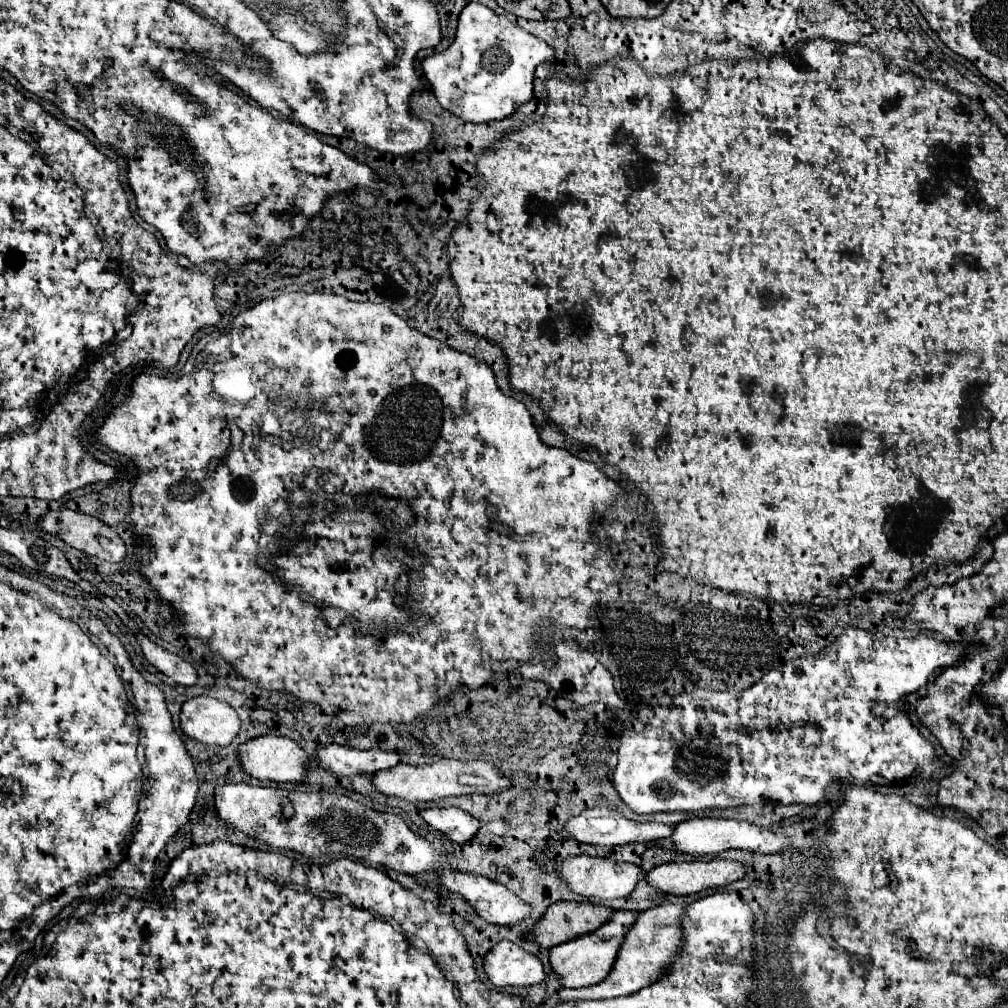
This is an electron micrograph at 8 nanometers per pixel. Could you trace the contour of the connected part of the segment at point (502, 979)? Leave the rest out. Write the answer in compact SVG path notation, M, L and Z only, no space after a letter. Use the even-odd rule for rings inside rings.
M499 942L483 966L495 986L531 986L547 980L541 960L511 942Z

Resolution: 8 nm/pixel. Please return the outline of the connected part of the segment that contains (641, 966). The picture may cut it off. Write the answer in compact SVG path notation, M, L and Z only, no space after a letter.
M661 904L641 912L625 942L619 950L617 962L611 974L597 986L589 988L561 988L559 996L563 1000L609 1000L619 996L629 996L631 992L639 992L647 988L647 984L655 984L661 976L671 968L683 948L683 932L681 932L681 916L685 914L685 906L677 904Z

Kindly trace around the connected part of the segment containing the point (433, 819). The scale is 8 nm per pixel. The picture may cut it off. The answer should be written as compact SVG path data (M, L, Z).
M427 808L419 814L427 824L447 834L453 842L467 842L481 828L481 822L461 808Z

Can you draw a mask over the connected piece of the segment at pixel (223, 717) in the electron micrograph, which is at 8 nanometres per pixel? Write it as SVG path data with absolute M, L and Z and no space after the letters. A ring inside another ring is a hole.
M195 696L181 708L181 728L199 742L227 746L239 734L241 720L227 702L209 696Z

